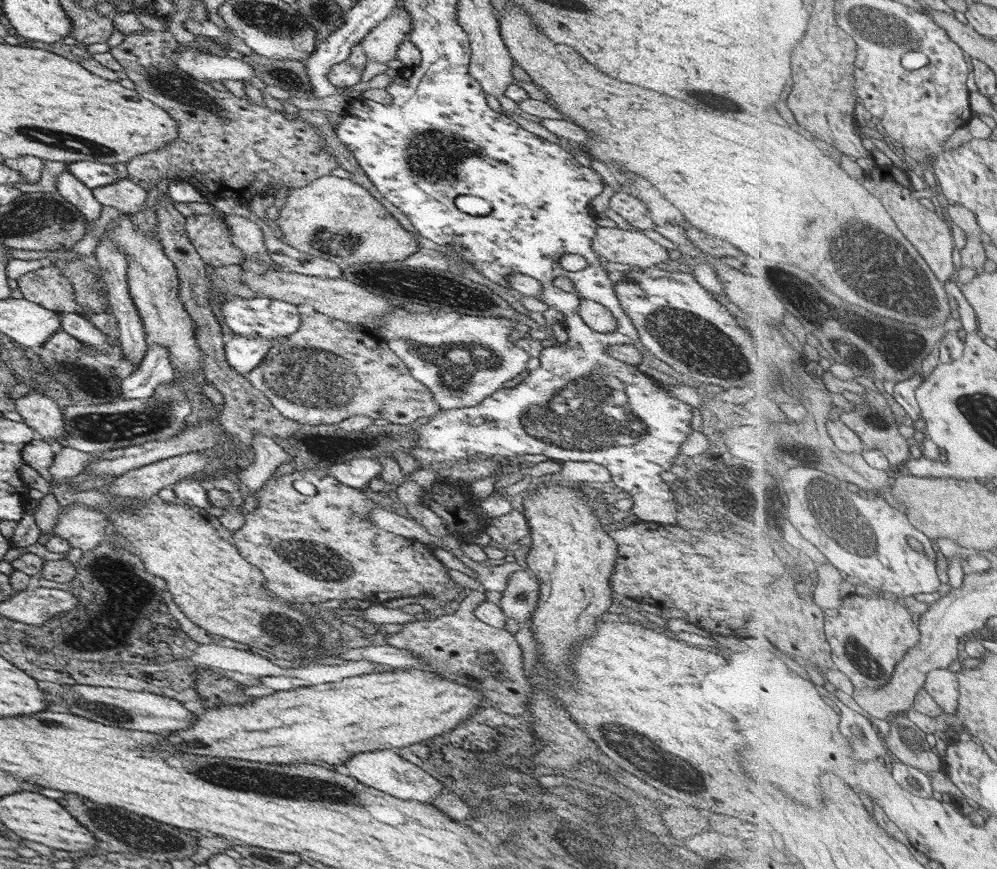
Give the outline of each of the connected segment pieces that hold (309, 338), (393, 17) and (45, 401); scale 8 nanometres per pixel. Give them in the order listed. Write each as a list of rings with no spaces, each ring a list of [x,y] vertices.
[[[315,312],[313,316],[301,316],[298,329],[294,333],[287,335],[284,340],[276,342],[269,348],[262,357],[261,362],[259,362],[254,369],[251,369],[245,377],[253,387],[268,398],[270,405],[275,407],[275,410],[278,410],[284,419],[293,420],[303,426],[337,424],[339,421],[353,415],[368,416],[371,420],[384,418],[388,420],[388,422],[395,424],[409,425],[414,420],[417,420],[417,418],[431,416],[440,409],[437,404],[435,404],[435,401],[432,400],[428,388],[423,386],[421,382],[417,382],[417,380],[408,373],[408,368],[404,365],[404,362],[401,362],[401,360],[387,348],[385,341],[379,338],[375,331],[371,331],[358,324],[349,324],[342,320],[327,317],[317,312]]]
[[[392,10],[383,22],[377,24],[377,28],[361,40],[361,50],[366,59],[386,65],[395,59],[401,39],[408,39],[413,33],[413,23],[405,20],[405,14]]]
[[[32,389],[27,395],[15,399],[14,407],[17,414],[23,418],[22,423],[35,432],[35,438],[47,442],[53,447],[53,451],[59,448],[58,440],[62,436],[66,436],[68,432],[65,428],[61,411],[59,411],[59,407],[54,401],[51,401],[49,397],[45,397],[41,391]]]

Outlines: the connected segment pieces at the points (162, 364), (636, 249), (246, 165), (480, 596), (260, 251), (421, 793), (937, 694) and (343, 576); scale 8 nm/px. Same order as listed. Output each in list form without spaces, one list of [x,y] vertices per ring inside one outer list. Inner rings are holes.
[[[149,343],[148,350],[144,357],[138,364],[138,369],[133,371],[128,378],[123,377],[120,379],[120,385],[118,386],[119,394],[118,398],[121,399],[145,399],[152,395],[153,389],[163,381],[172,379],[172,368],[170,367],[170,360],[168,357],[168,350],[162,346],[162,344]]]
[[[597,227],[590,238],[591,250],[609,262],[619,262],[641,269],[668,259],[667,251],[640,231]]]
[[[145,30],[125,36],[121,44],[108,51],[108,54],[123,68],[127,80],[135,85],[134,92],[162,108],[175,121],[178,130],[178,137],[167,146],[135,156],[124,164],[128,178],[137,186],[149,191],[161,178],[170,178],[171,181],[187,181],[202,193],[205,188],[213,189],[217,186],[231,188],[231,190],[223,190],[223,194],[217,194],[215,196],[217,198],[239,199],[239,194],[235,194],[235,190],[243,190],[247,194],[247,198],[243,200],[249,201],[253,193],[255,196],[264,196],[268,194],[269,188],[278,189],[281,186],[285,186],[288,190],[299,188],[315,178],[330,175],[330,171],[338,167],[335,158],[327,154],[329,149],[318,132],[297,117],[297,114],[292,120],[287,120],[283,110],[273,112],[265,106],[257,106],[249,102],[247,98],[243,100],[227,90],[219,92],[209,84],[193,80],[192,76],[183,70],[171,66],[177,50],[178,44],[168,31]]]
[[[470,590],[469,594],[459,603],[459,608],[455,611],[448,611],[447,615],[442,615],[434,620],[428,618],[422,621],[412,621],[402,624],[402,628],[391,633],[385,645],[399,650],[407,650],[411,654],[419,657],[422,662],[415,664],[412,668],[427,671],[441,678],[455,681],[457,684],[480,692],[483,706],[492,706],[507,714],[521,714],[526,711],[532,686],[523,675],[521,664],[521,650],[514,639],[514,636],[505,629],[489,626],[473,616],[472,608],[484,600],[484,594],[476,590]]]
[[[227,215],[223,218],[230,241],[244,254],[244,258],[254,258],[269,265],[269,269],[279,270],[268,256],[263,245],[261,228],[255,222],[238,215]]]
[[[375,749],[352,754],[343,766],[347,768],[348,776],[351,778],[394,798],[430,804],[431,799],[446,793],[445,787],[436,778],[419,770],[418,766],[407,762],[397,754],[393,754],[389,749]]]
[[[954,668],[932,670],[928,674],[924,687],[943,707],[944,715],[957,712],[959,680],[954,674]]]
[[[307,469],[302,471],[293,471],[292,473],[286,473],[283,475],[273,474],[269,480],[263,484],[263,488],[259,490],[257,494],[257,508],[253,512],[244,515],[243,526],[239,530],[232,532],[232,544],[234,548],[239,552],[239,554],[245,558],[245,561],[252,566],[257,568],[264,580],[264,585],[267,591],[269,591],[273,596],[283,600],[285,603],[299,603],[307,604],[313,602],[319,602],[322,606],[325,604],[330,604],[330,602],[323,602],[323,600],[372,600],[373,602],[385,602],[391,600],[392,598],[403,598],[408,596],[419,596],[419,594],[438,595],[442,593],[445,589],[450,589],[451,587],[456,587],[458,584],[452,582],[447,576],[447,568],[435,559],[431,554],[431,548],[427,545],[420,544],[415,540],[409,540],[409,538],[403,538],[403,536],[395,536],[395,534],[389,534],[389,532],[383,532],[375,526],[371,526],[365,516],[367,512],[370,512],[374,508],[379,508],[380,505],[374,504],[368,497],[363,495],[359,489],[351,488],[350,486],[345,486],[341,484],[338,480],[335,480],[331,475],[329,475],[326,470],[323,469]],[[295,480],[305,480],[309,484],[313,484],[315,487],[315,494],[313,496],[305,496],[299,494],[295,488],[291,485]]]

